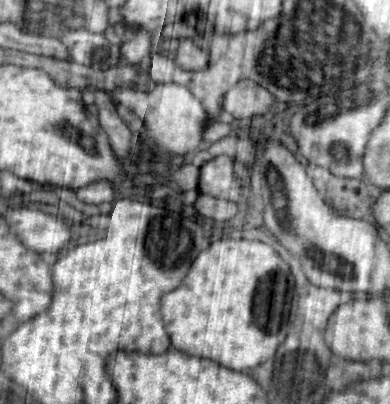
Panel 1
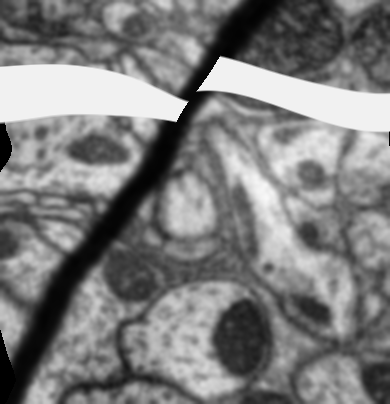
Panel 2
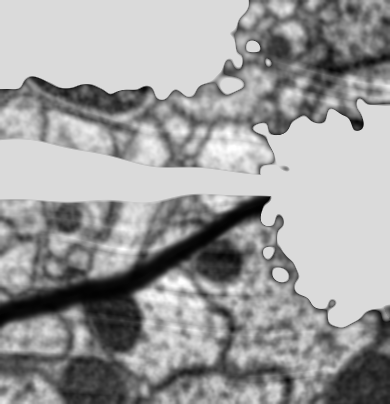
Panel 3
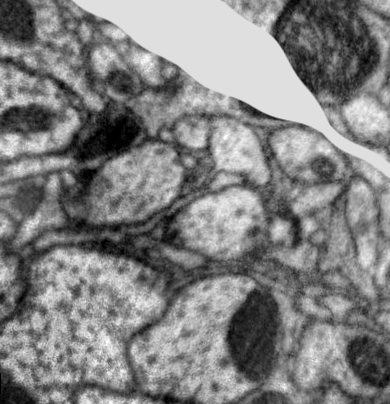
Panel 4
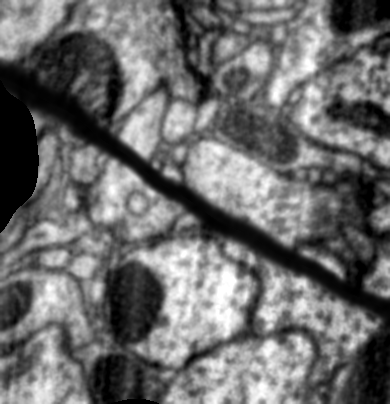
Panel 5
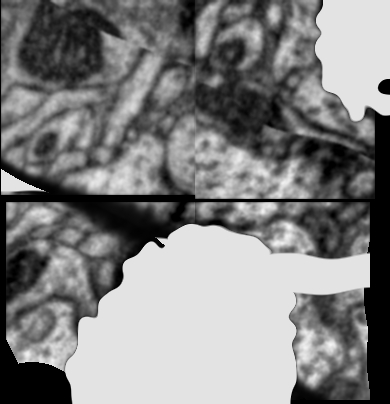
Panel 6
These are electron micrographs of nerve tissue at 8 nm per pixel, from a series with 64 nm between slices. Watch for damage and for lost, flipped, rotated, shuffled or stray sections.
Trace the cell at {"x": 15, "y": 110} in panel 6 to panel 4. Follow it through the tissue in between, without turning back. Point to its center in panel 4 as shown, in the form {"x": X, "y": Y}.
{"x": 372, "y": 124}

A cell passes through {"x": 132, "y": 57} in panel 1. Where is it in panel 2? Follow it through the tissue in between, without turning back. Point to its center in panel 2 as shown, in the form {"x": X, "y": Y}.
{"x": 188, "y": 5}

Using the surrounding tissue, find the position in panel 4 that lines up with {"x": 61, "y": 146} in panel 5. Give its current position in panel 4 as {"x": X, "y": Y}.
{"x": 339, "y": 179}

